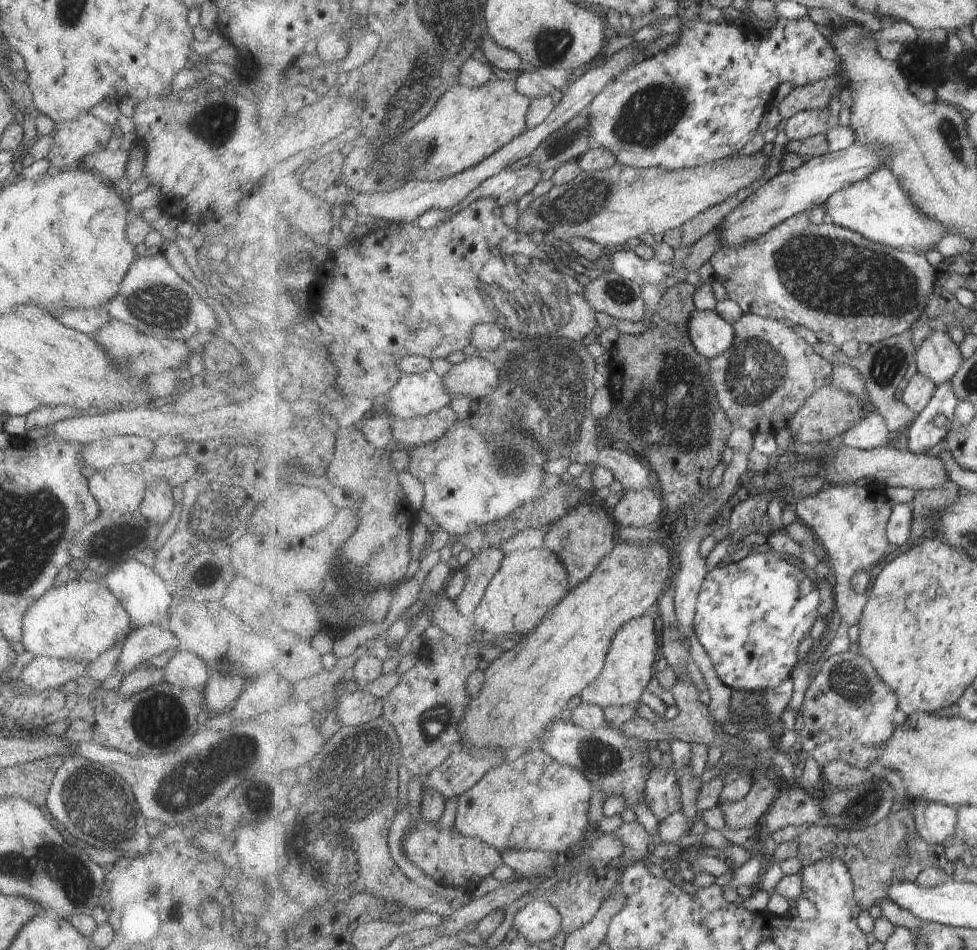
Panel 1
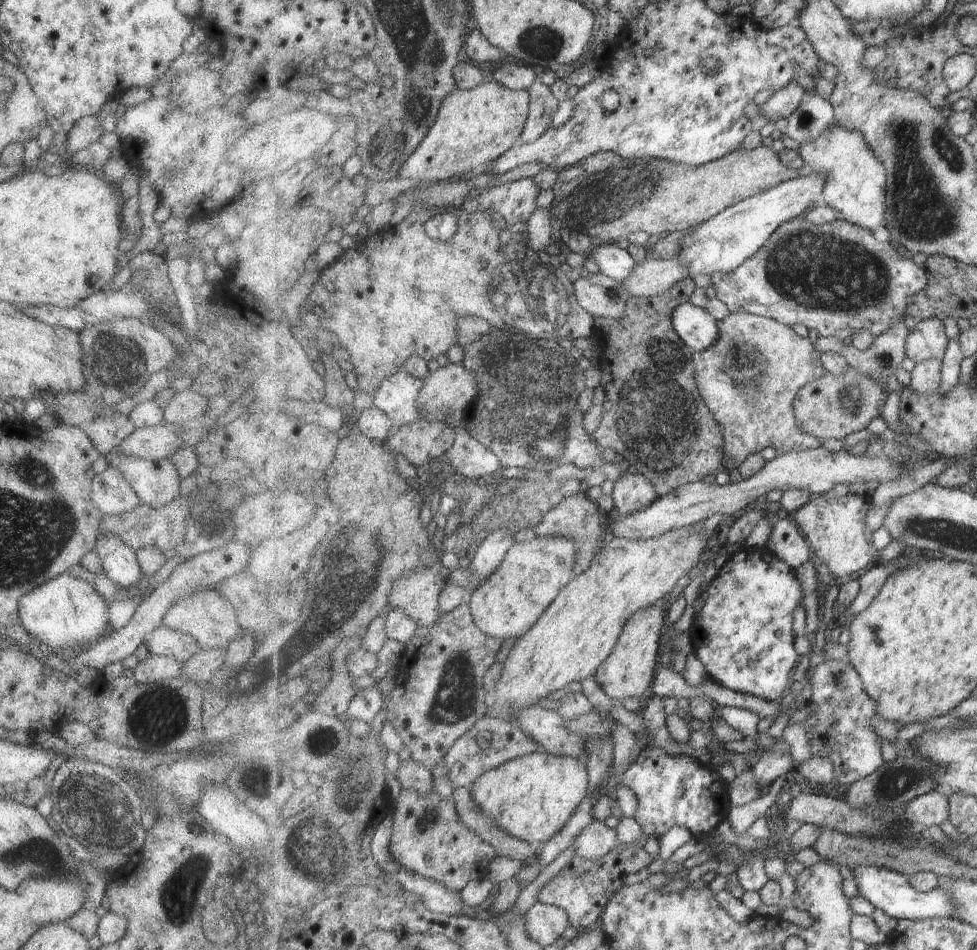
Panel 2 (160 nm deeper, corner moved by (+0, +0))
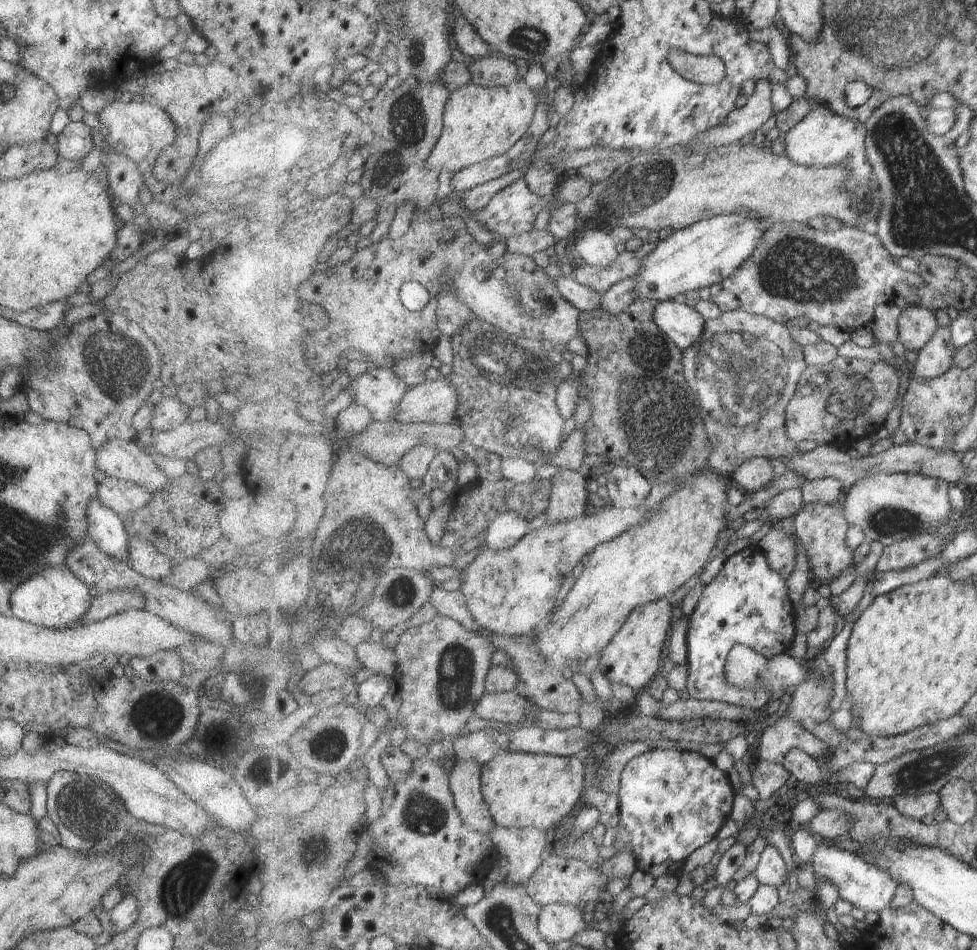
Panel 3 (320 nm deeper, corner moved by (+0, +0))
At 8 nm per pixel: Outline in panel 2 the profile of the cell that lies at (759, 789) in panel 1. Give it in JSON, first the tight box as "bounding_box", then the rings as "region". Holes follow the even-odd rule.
{"bounding_box":[752,739,797,790],"region":[[[776,739],[775,744],[766,751],[759,753],[760,759],[752,767],[762,787],[769,790],[772,782],[779,776],[796,772],[797,762],[791,752],[791,746],[785,739]]]}

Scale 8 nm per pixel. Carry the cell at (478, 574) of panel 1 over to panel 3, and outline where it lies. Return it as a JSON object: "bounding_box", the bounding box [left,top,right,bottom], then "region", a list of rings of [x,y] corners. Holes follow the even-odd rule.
{"bounding_box":[486,511,529,551],"region":[[[509,511],[500,514],[488,528],[486,548],[496,551],[515,546],[528,532],[529,521],[518,512]]]}

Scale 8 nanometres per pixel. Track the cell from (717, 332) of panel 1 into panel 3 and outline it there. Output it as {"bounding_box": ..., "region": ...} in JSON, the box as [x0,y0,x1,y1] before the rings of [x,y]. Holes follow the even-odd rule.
{"bounding_box":[654,299,707,351],"region":[[[672,299],[657,304],[654,321],[682,351],[696,344],[707,322],[697,309]]]}

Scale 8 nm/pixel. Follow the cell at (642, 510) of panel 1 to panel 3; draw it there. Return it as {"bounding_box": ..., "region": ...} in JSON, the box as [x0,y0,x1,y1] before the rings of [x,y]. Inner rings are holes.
{"bounding_box":[606,464,653,509],"region":[[[631,464],[608,466],[606,474],[608,503],[615,507],[632,509],[641,506],[651,492],[653,482]]]}

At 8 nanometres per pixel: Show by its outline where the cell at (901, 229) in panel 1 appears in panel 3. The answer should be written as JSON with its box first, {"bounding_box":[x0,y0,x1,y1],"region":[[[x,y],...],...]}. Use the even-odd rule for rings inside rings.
{"bounding_box":[784,104,877,199],"region":[[[819,104],[786,133],[784,154],[802,165],[826,167],[843,164],[850,174],[845,189],[860,199],[870,198],[877,180],[866,151],[867,136],[868,128],[864,123],[840,115],[828,105]]]}

